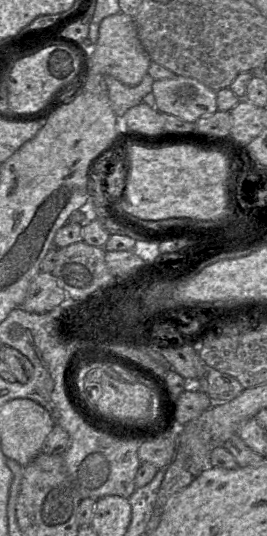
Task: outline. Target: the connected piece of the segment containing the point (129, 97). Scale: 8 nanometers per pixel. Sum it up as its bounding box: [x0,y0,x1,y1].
[104,73,154,117]

